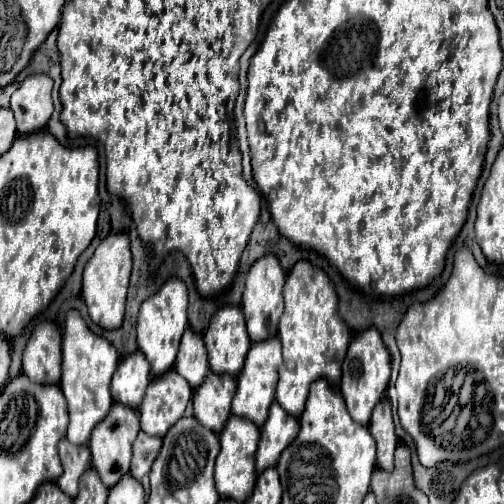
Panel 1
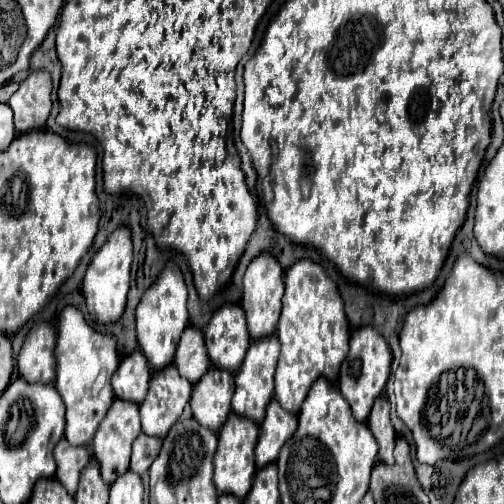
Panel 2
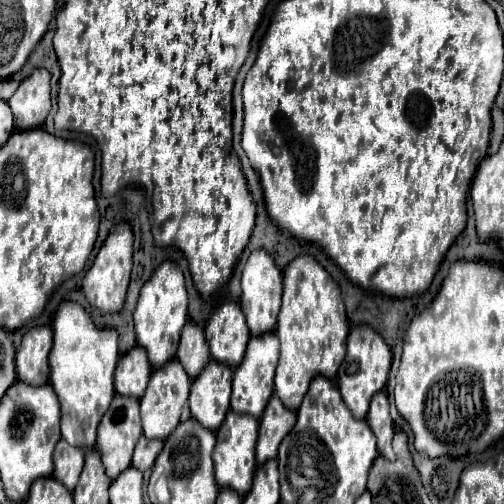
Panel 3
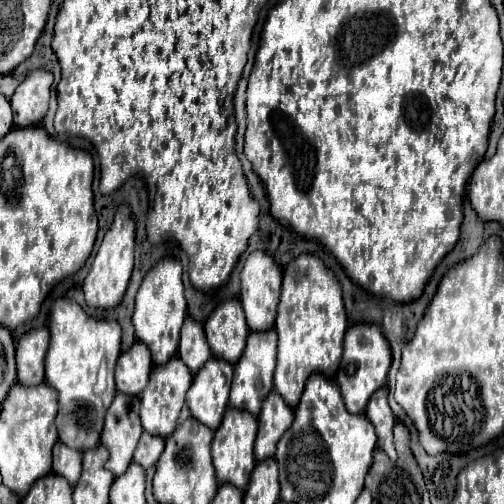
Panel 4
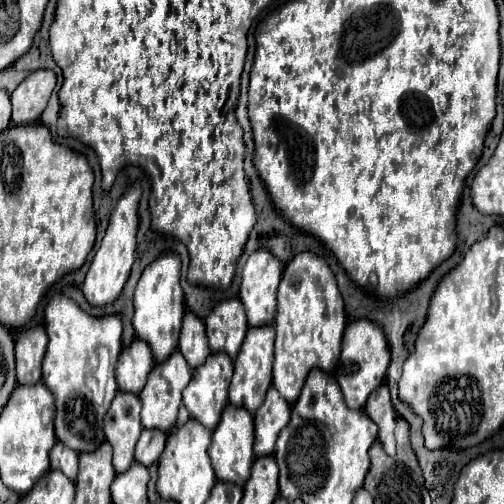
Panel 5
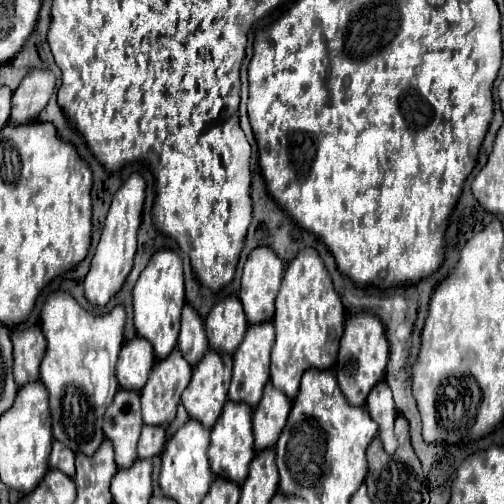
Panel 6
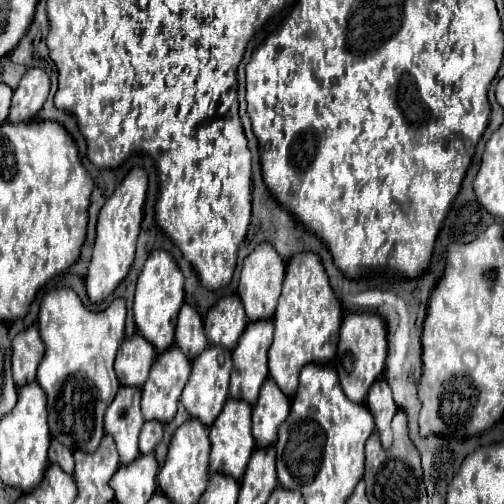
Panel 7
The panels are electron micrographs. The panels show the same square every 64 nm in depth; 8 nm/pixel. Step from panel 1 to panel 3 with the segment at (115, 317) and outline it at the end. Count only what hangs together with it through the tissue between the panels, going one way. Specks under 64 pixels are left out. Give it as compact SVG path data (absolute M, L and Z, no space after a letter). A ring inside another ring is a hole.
M120 222L112 228L112 232L108 234L108 238L104 240L100 252L94 258L92 268L86 272L84 280L82 280L82 292L86 296L86 300L90 302L90 306L102 310L102 312L120 312L124 306L124 298L126 298L126 288L130 282L130 270L132 270L132 244L134 244L134 236L132 236L132 228L128 222Z

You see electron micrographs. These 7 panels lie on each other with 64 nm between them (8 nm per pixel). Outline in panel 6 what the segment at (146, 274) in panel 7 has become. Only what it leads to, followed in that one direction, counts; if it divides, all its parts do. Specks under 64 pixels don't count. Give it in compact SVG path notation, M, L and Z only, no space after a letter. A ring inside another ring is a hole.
M158 250L152 254L148 266L134 286L134 326L140 336L152 342L156 358L168 356L176 348L180 330L180 310L184 306L184 276L182 262L172 250Z

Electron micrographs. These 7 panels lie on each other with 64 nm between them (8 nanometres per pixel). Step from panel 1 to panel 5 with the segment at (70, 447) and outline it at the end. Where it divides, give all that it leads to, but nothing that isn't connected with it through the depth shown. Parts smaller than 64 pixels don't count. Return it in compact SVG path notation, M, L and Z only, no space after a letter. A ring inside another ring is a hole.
M56 442L54 448L50 450L50 466L52 466L52 470L60 470L68 478L76 480L76 472L78 472L78 452L74 452L74 450L66 448L64 444Z

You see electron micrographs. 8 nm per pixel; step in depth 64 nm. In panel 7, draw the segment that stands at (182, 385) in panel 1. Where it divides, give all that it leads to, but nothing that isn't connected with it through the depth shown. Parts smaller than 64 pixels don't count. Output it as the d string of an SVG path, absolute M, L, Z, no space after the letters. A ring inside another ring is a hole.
M176 348L158 354L152 372L142 386L142 414L144 420L158 420L162 424L176 416L178 398L190 376L190 360Z

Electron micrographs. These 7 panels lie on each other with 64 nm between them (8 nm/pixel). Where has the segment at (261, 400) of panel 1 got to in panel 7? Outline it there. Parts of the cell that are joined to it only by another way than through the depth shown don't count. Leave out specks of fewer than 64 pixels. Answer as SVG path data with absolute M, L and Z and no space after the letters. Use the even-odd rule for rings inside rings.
M272 320L250 322L232 350L234 372L230 378L230 396L256 404L262 382L268 378L266 354L272 344L274 324Z

